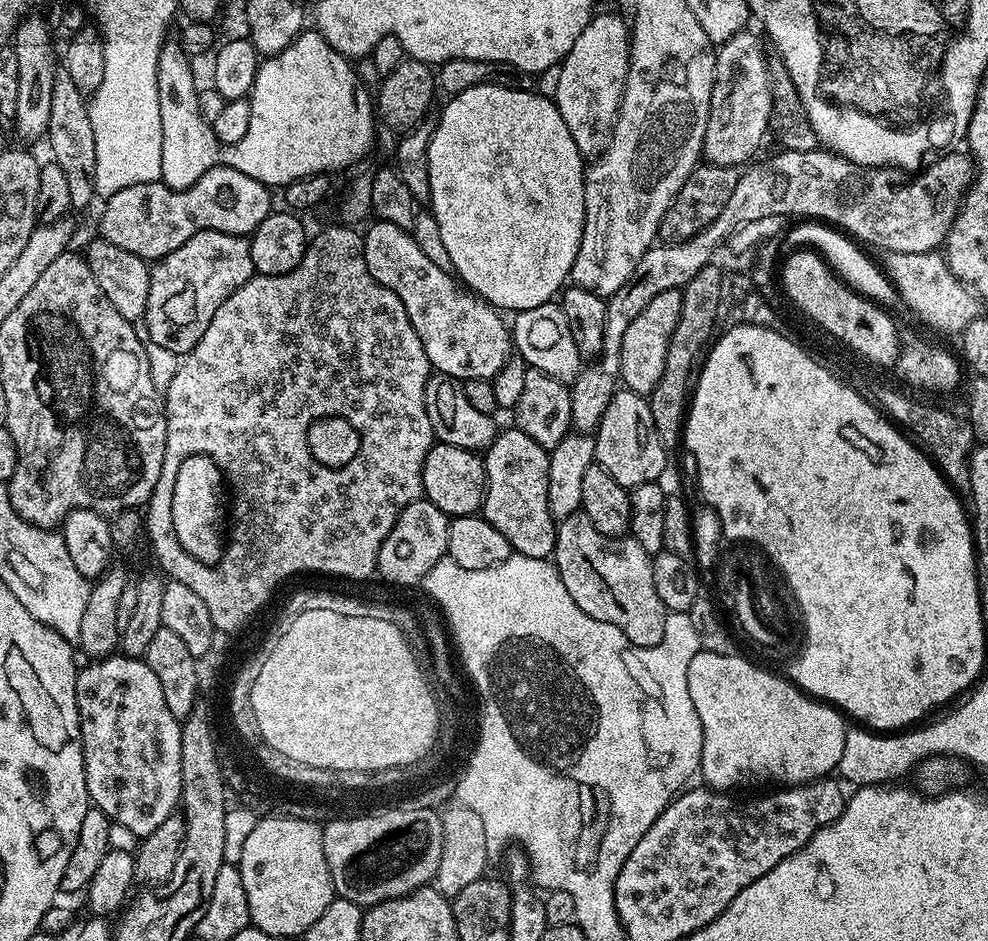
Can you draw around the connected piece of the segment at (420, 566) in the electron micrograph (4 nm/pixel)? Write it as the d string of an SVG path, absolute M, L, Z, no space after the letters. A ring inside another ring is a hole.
M426 498L410 502L400 511L390 534L382 542L376 559L376 572L392 584L416 584L440 560L445 559L448 550L448 525L450 518L438 506Z

